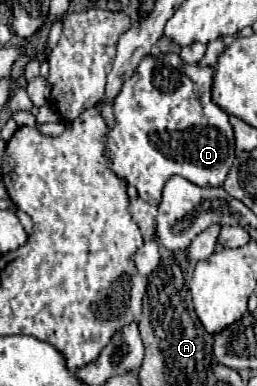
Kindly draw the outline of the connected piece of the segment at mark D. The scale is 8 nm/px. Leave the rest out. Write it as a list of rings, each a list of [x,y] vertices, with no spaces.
[[[171,53],[165,57],[145,57],[133,77],[125,81],[121,93],[113,101],[115,127],[107,135],[107,157],[113,161],[113,171],[135,185],[139,197],[151,205],[159,205],[161,191],[171,175],[179,175],[195,185],[221,187],[229,175],[235,159],[233,127],[223,109],[211,101],[211,77],[213,69],[201,69],[199,65],[187,65],[179,55]]]

